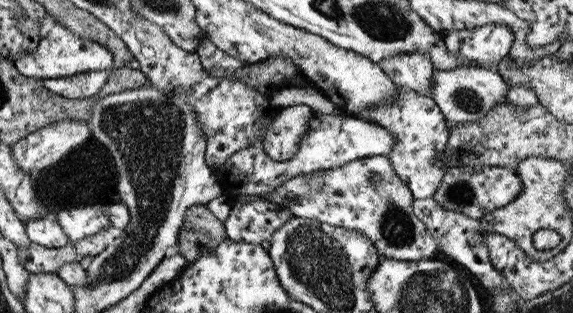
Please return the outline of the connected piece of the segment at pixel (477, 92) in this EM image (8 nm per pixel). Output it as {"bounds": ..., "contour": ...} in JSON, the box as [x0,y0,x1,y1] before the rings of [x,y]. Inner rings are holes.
{"bounds":[432,65,509,122],"contour":[[[466,65],[452,70],[434,70],[432,99],[444,117],[452,122],[472,122],[482,119],[497,103],[505,101],[509,85],[498,73]]]}

